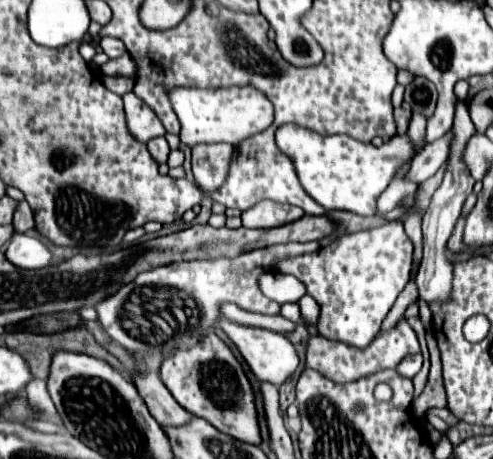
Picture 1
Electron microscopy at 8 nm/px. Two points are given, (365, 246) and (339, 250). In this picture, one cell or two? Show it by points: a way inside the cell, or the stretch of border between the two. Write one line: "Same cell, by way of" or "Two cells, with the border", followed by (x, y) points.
Same cell, by way of (352, 241)

